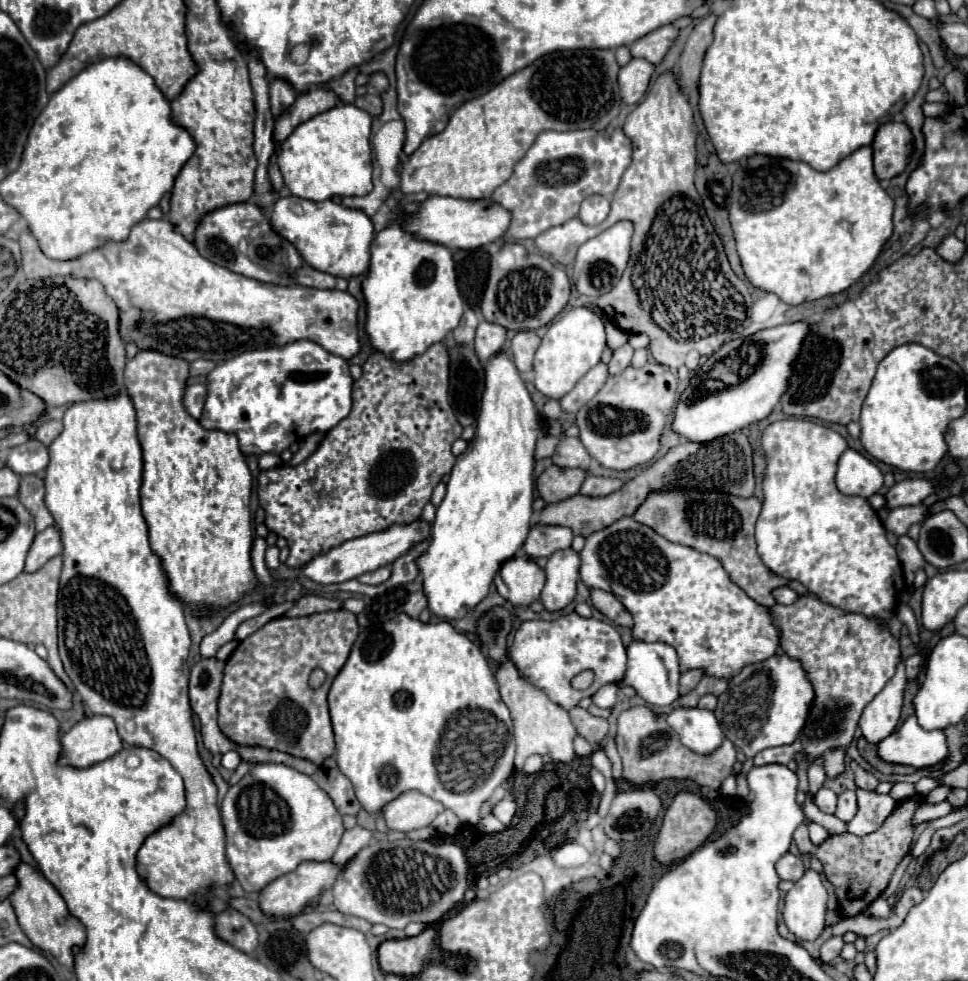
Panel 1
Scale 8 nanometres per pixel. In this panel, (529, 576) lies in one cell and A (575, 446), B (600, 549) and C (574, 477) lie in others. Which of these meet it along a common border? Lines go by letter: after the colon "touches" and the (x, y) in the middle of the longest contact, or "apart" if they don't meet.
A: apart
B: apart
C: apart

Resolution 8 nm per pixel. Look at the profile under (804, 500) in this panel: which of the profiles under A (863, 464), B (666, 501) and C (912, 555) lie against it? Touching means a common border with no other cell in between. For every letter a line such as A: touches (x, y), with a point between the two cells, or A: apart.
A: touches (836, 484)
B: touches (768, 568)
C: touches (901, 566)

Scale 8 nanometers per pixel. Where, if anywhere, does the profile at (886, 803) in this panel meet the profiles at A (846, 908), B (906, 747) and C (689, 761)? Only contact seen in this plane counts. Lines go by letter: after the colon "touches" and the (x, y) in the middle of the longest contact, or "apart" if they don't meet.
A: touches (877, 829)
B: apart
C: apart

